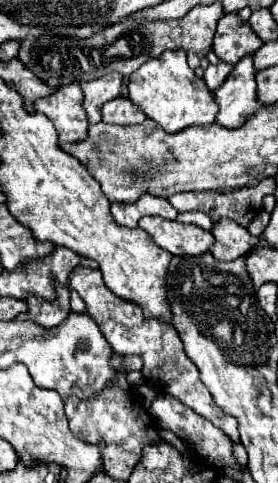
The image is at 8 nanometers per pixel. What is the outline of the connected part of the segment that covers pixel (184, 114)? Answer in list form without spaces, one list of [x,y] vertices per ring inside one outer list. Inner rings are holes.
[[[165,51],[159,57],[143,63],[129,75],[127,91],[127,97],[167,133],[177,133],[189,125],[211,125],[217,117],[217,103],[205,81],[199,79],[193,69],[189,69],[185,51]]]

